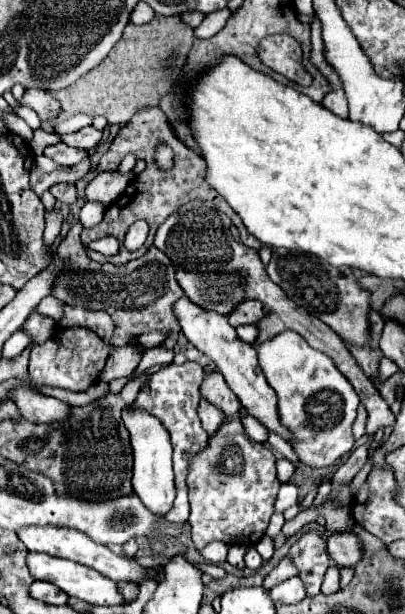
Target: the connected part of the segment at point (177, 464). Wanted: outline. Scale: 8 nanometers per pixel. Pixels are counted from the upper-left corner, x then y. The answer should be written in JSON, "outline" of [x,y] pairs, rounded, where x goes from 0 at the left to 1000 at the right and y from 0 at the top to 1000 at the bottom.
{"outline":[[[481,588],[452,591],[452,594],[422,591],[422,594],[398,598],[383,611],[368,614],[368,621],[348,630],[348,637],[338,643],[338,653],[333,653],[333,660],[353,663],[368,673],[378,673],[383,679],[393,679],[402,686],[402,692],[412,695],[417,708],[422,708],[437,809],[432,809],[432,819],[427,819],[422,832],[407,839],[412,849],[462,849],[462,842],[467,842],[467,816],[462,816],[462,790],[457,790],[462,748],[467,748],[467,741],[481,741],[496,731],[506,731],[506,725],[516,718],[516,708],[496,695],[491,676],[486,676],[491,627],[496,627],[496,594],[491,591],[481,591]]]}

